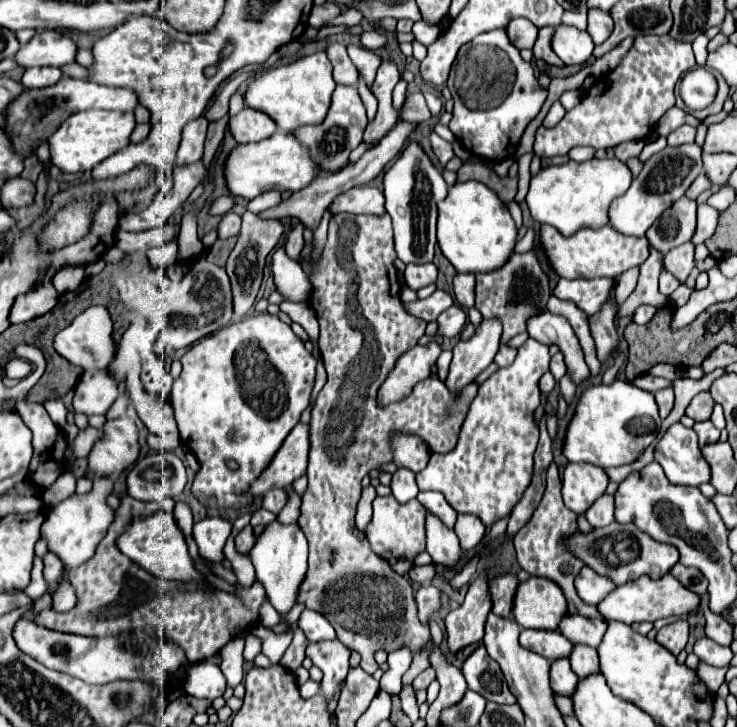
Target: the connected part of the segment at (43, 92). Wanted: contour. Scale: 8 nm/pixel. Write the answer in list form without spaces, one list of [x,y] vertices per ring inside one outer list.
[[[62,79],[46,89],[26,89],[20,97],[16,97],[6,111],[6,133],[12,139],[14,149],[26,157],[36,151],[36,147],[46,141],[72,113],[84,109],[118,109],[118,111],[134,111],[138,105],[138,97],[130,89],[106,87],[82,79]]]

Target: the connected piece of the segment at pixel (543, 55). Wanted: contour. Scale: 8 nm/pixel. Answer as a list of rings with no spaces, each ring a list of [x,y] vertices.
[[[542,27],[538,41],[534,45],[534,57],[536,59],[544,59],[548,65],[558,65],[562,67],[564,63],[558,61],[558,57],[554,57],[554,51],[550,47],[550,35],[554,35],[554,27]]]

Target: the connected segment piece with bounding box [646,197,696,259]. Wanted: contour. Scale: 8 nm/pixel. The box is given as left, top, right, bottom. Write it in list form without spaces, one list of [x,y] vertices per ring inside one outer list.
[[[682,197],[654,221],[650,231],[646,231],[646,239],[664,259],[666,251],[690,241],[694,229],[696,229],[696,201]]]

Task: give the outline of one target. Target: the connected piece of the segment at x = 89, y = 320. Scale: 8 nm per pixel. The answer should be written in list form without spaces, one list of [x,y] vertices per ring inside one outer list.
[[[93,305],[82,312],[68,327],[54,337],[54,349],[70,363],[80,367],[108,367],[116,353],[112,337],[112,319],[106,307]]]

